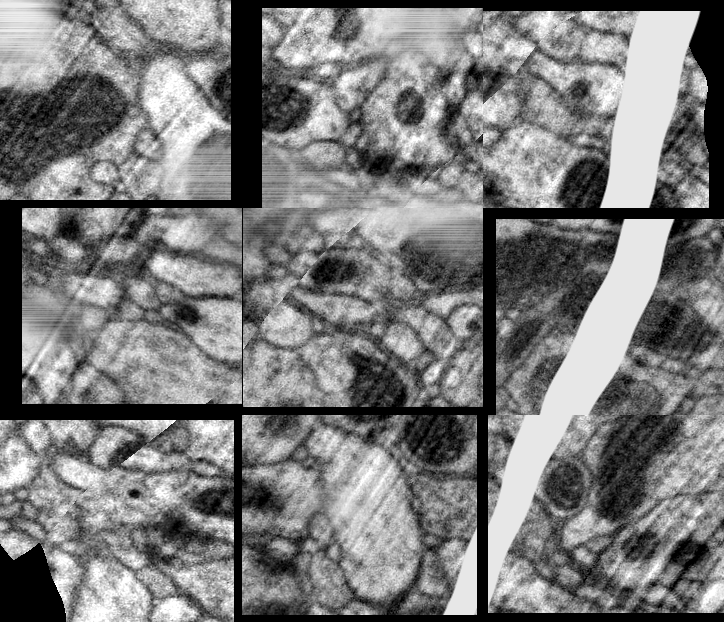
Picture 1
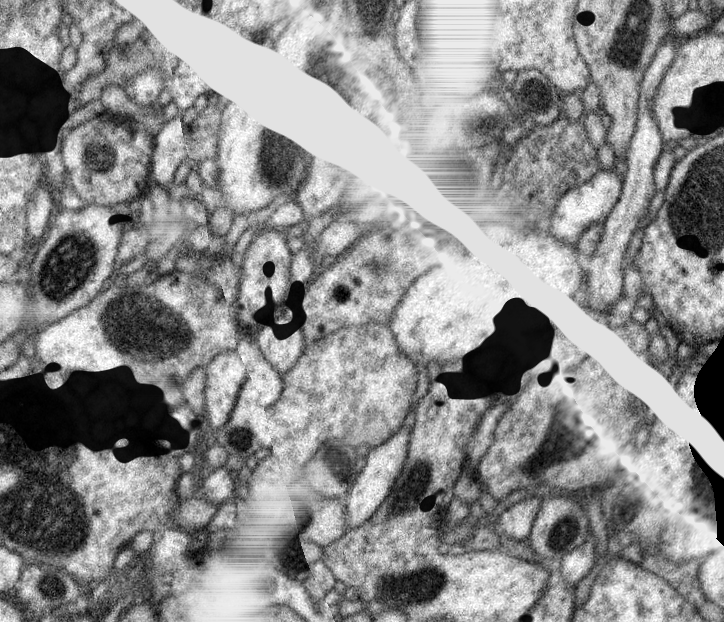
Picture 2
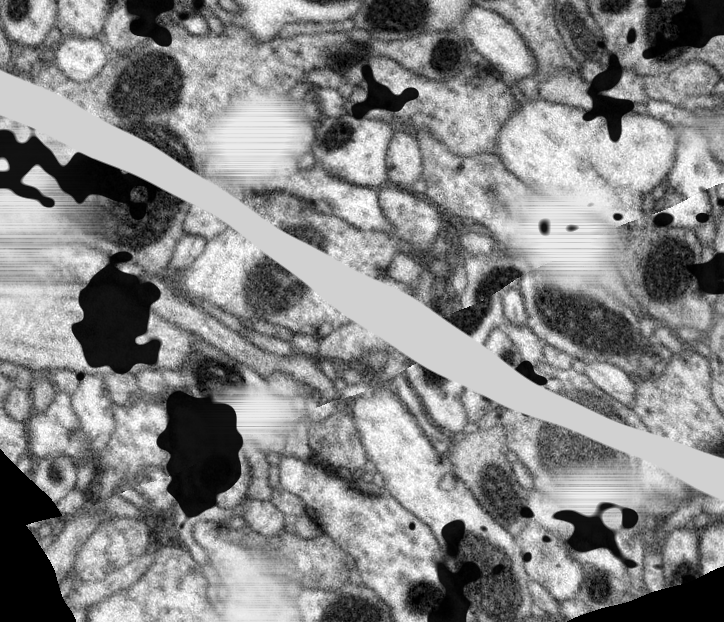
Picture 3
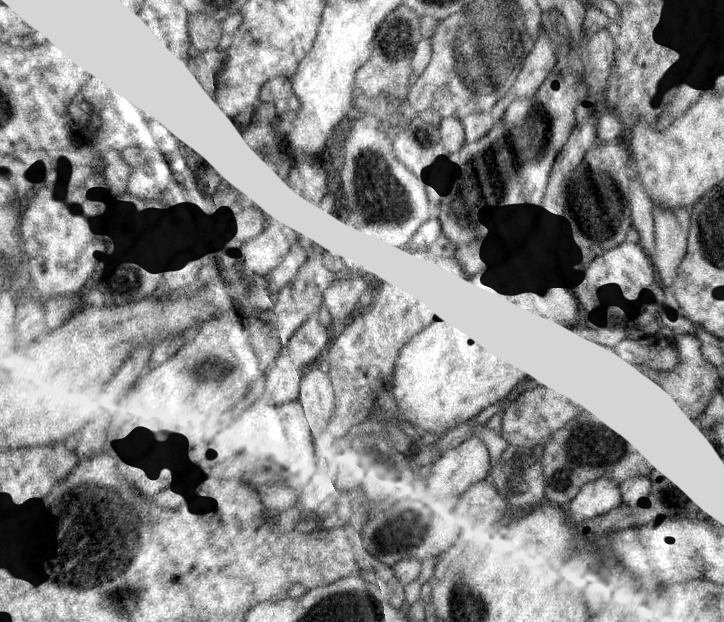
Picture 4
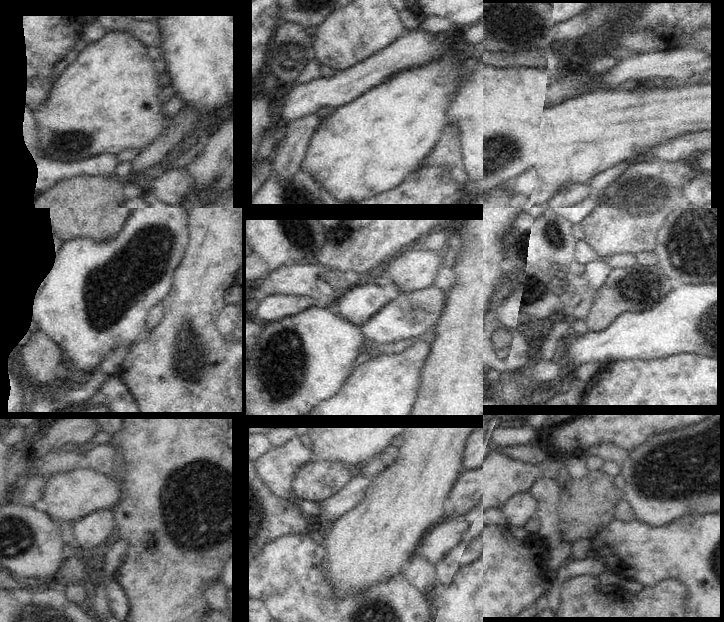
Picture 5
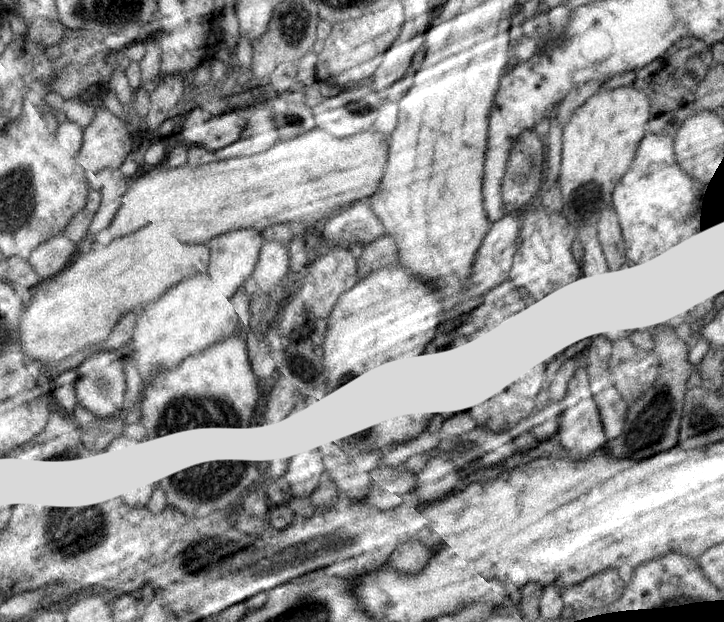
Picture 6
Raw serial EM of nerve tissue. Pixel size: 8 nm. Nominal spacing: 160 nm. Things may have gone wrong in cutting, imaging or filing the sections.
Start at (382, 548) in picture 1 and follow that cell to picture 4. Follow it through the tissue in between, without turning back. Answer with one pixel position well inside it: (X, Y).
(478, 354)

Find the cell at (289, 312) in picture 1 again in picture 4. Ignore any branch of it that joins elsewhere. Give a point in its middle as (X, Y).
(318, 394)

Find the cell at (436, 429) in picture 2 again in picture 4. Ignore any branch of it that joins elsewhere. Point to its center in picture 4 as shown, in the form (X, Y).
(493, 615)

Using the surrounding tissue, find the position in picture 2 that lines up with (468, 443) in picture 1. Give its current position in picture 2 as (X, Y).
(476, 141)

